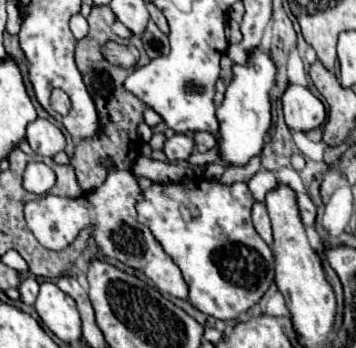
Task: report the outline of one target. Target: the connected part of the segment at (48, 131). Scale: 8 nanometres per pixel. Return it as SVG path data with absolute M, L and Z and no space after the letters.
M37 118L27 126L27 142L31 144L33 152L41 156L55 156L57 152L65 150L63 132L45 118Z

